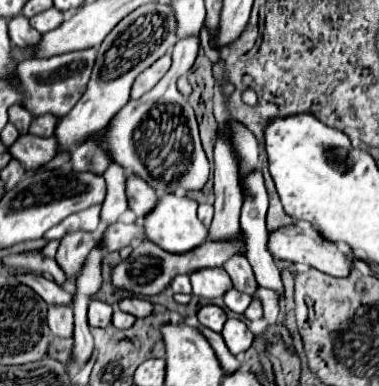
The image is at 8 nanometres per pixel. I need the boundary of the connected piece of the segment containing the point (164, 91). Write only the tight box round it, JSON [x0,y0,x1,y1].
[89,35,211,195]

